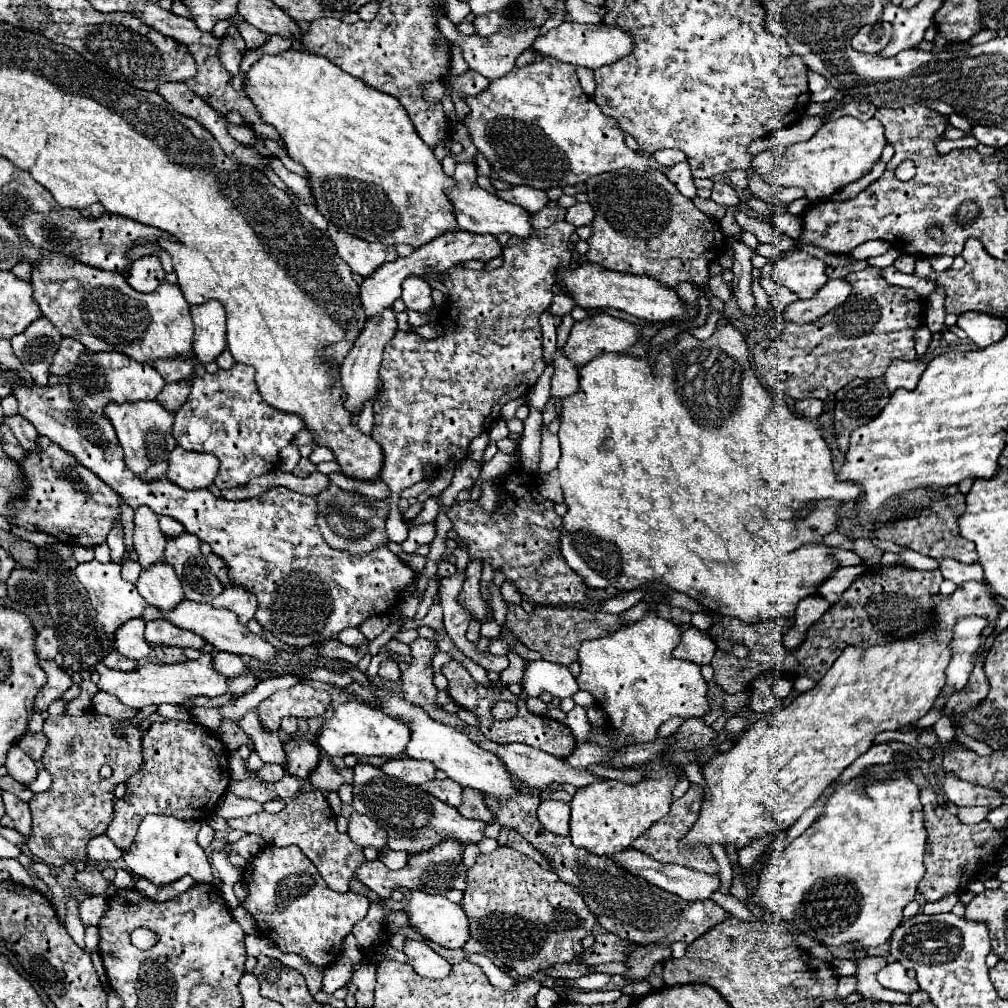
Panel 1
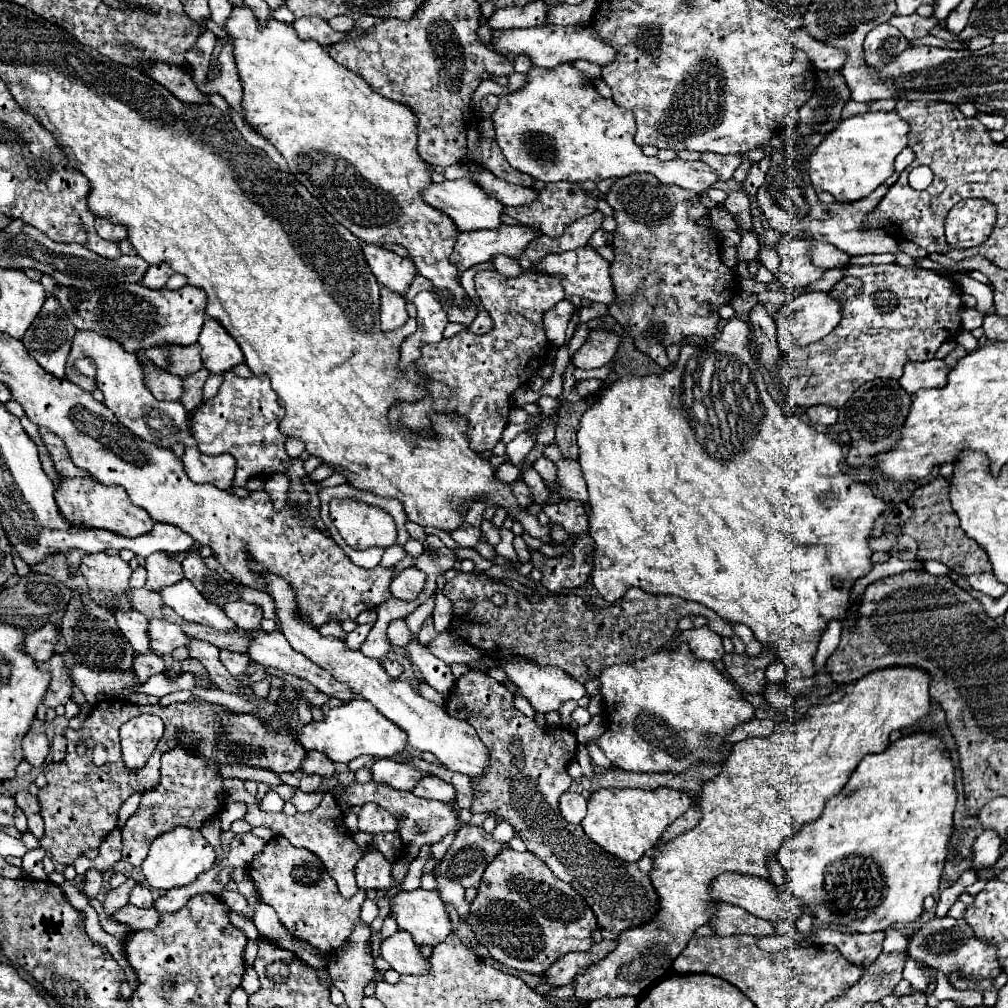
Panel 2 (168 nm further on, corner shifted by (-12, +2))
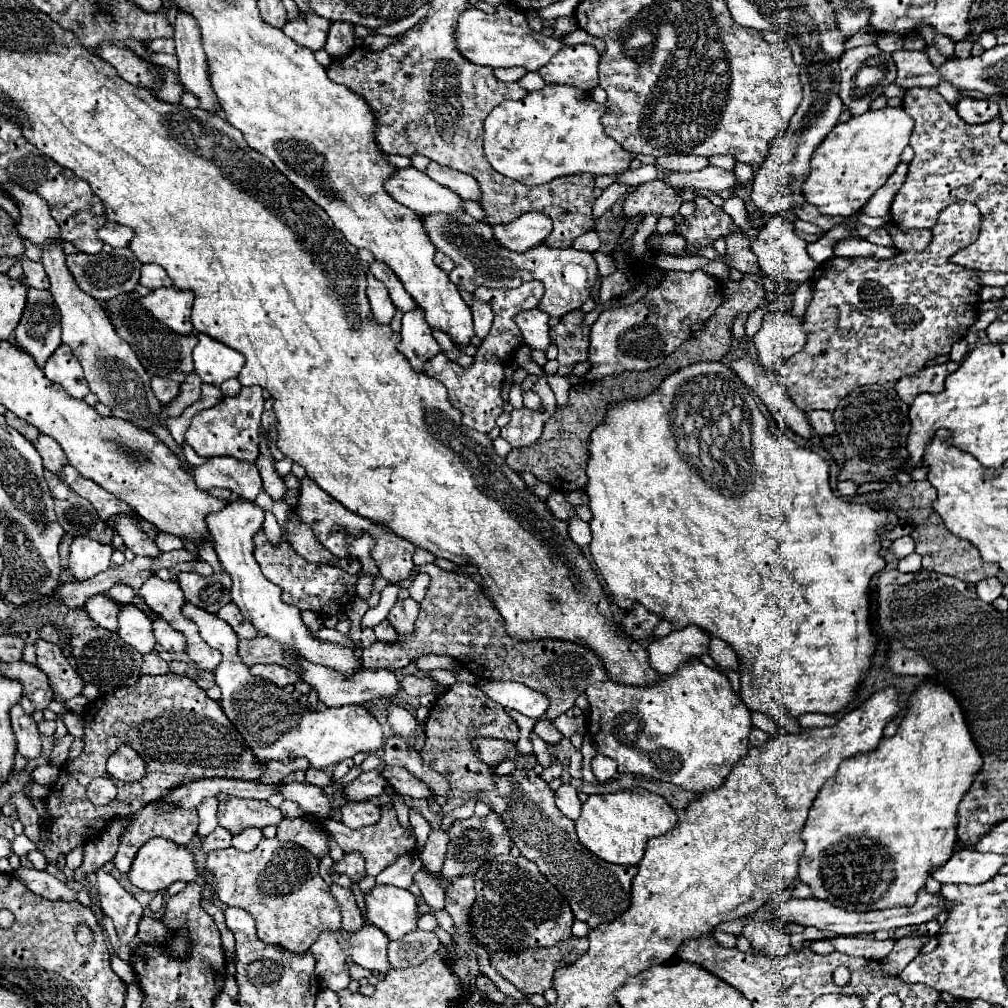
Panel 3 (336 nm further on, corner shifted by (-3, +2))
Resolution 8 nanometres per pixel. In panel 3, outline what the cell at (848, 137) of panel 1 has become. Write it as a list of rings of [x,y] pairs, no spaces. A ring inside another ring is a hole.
[[[902,107],[868,111],[860,117],[848,119],[846,123],[838,123],[824,143],[820,143],[816,155],[812,155],[812,173],[802,185],[804,199],[818,207],[820,215],[850,217],[858,213],[896,171],[912,129],[914,119],[908,117]]]

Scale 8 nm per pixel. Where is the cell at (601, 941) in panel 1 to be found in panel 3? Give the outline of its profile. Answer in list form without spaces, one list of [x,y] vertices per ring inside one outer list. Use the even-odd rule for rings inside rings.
[[[570,937],[566,941],[560,941],[552,947],[536,947],[536,949],[524,949],[524,951],[494,951],[490,953],[490,963],[492,967],[506,979],[510,981],[520,993],[524,995],[534,995],[534,993],[544,993],[546,989],[552,987],[552,975],[556,969],[562,965],[574,963],[580,953],[588,949],[588,939],[586,937]]]

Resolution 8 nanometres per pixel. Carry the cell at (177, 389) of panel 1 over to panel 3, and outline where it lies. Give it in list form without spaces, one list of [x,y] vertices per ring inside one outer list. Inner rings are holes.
[[[196,373],[186,375],[186,381],[180,387],[180,395],[164,409],[164,417],[180,417],[182,411],[200,399],[200,377]]]

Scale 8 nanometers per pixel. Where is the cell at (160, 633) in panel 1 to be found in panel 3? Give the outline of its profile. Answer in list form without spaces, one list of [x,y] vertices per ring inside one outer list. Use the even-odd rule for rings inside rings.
[[[122,605],[118,615],[118,637],[140,653],[150,653],[156,647],[156,639],[152,635],[150,619],[136,611],[132,605]]]

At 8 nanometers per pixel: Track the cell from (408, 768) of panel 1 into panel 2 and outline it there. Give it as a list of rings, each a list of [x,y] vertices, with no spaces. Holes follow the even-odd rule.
[[[377,759],[371,773],[373,773],[373,781],[389,783],[391,787],[397,787],[403,791],[411,791],[415,787],[415,783],[427,775],[427,771],[415,769],[403,761],[395,761],[395,759]]]

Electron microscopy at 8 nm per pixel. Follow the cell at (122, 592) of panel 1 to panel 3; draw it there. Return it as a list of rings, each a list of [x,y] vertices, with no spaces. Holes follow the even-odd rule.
[[[76,537],[74,543],[70,545],[68,569],[78,581],[84,581],[86,577],[94,577],[106,571],[110,565],[110,557],[112,557],[110,545],[102,545],[88,537]]]

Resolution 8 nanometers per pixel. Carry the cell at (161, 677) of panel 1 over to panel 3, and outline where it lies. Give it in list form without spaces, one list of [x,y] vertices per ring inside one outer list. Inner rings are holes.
[[[38,639],[34,645],[36,645],[36,667],[48,675],[54,701],[66,701],[80,695],[84,689],[84,681],[70,665],[70,661],[62,655],[60,647],[44,639]]]

